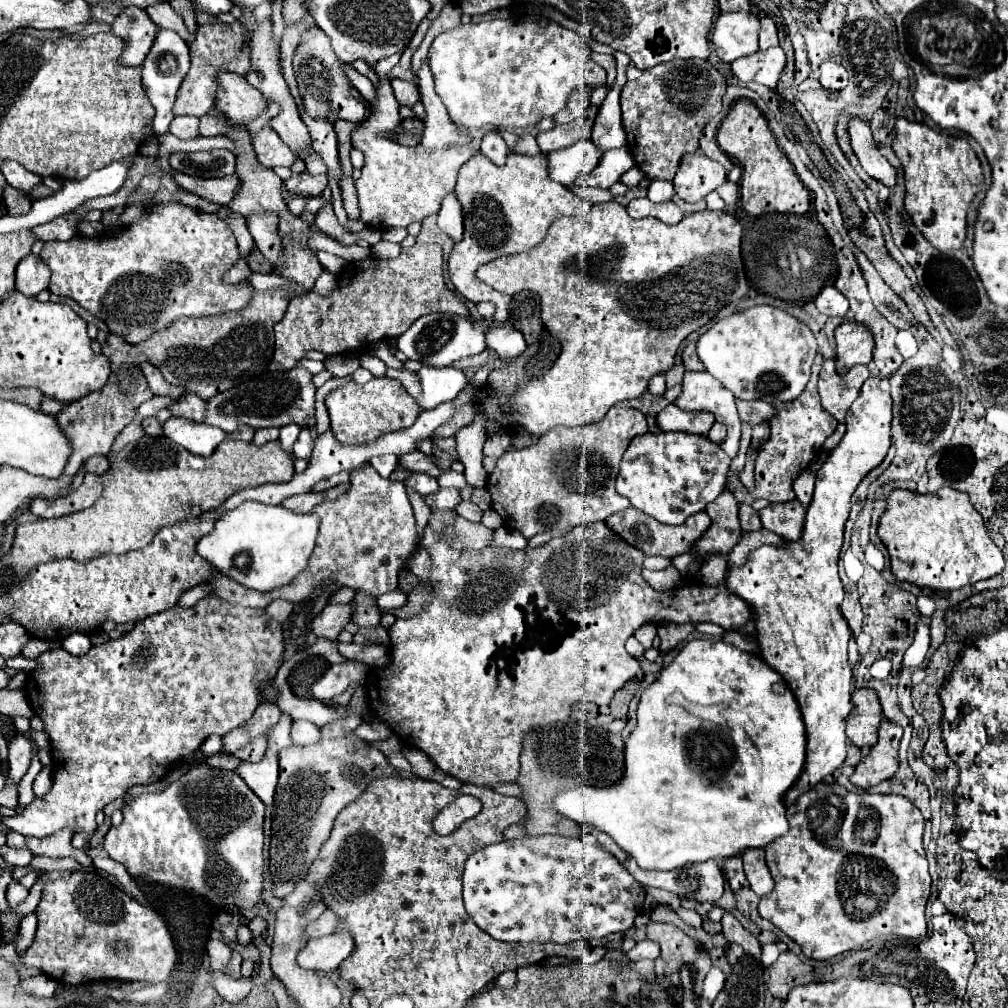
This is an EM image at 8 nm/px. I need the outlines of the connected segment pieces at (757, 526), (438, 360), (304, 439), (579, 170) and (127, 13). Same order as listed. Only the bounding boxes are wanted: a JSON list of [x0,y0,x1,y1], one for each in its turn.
[[740,505,762,531],[398,313,488,367],[294,429,314,461],[548,141,602,187],[110,7,158,67]]

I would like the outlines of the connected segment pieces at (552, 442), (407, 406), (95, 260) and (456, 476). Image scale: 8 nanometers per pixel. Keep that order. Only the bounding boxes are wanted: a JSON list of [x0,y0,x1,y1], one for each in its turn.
[[486,407,648,539],[326,377,420,443],[40,203,252,343],[438,471,466,489]]

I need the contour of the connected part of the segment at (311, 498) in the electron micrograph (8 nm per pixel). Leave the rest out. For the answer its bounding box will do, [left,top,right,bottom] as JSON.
[282,493,330,513]

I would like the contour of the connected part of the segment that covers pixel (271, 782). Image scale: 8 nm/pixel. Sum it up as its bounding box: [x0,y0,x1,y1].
[236,737,284,805]

